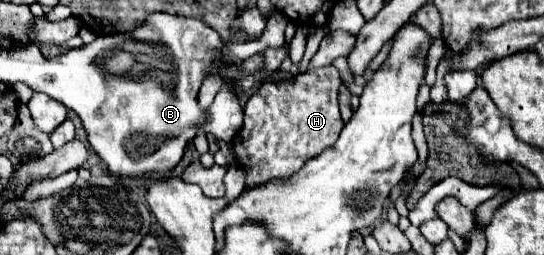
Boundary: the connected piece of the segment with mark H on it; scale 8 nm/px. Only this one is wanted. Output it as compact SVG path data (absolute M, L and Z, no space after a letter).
M328 65L292 79L262 83L244 107L242 131L234 137L236 163L248 173L246 185L254 187L270 179L284 179L300 171L304 163L332 147L344 127L338 111L340 73Z

